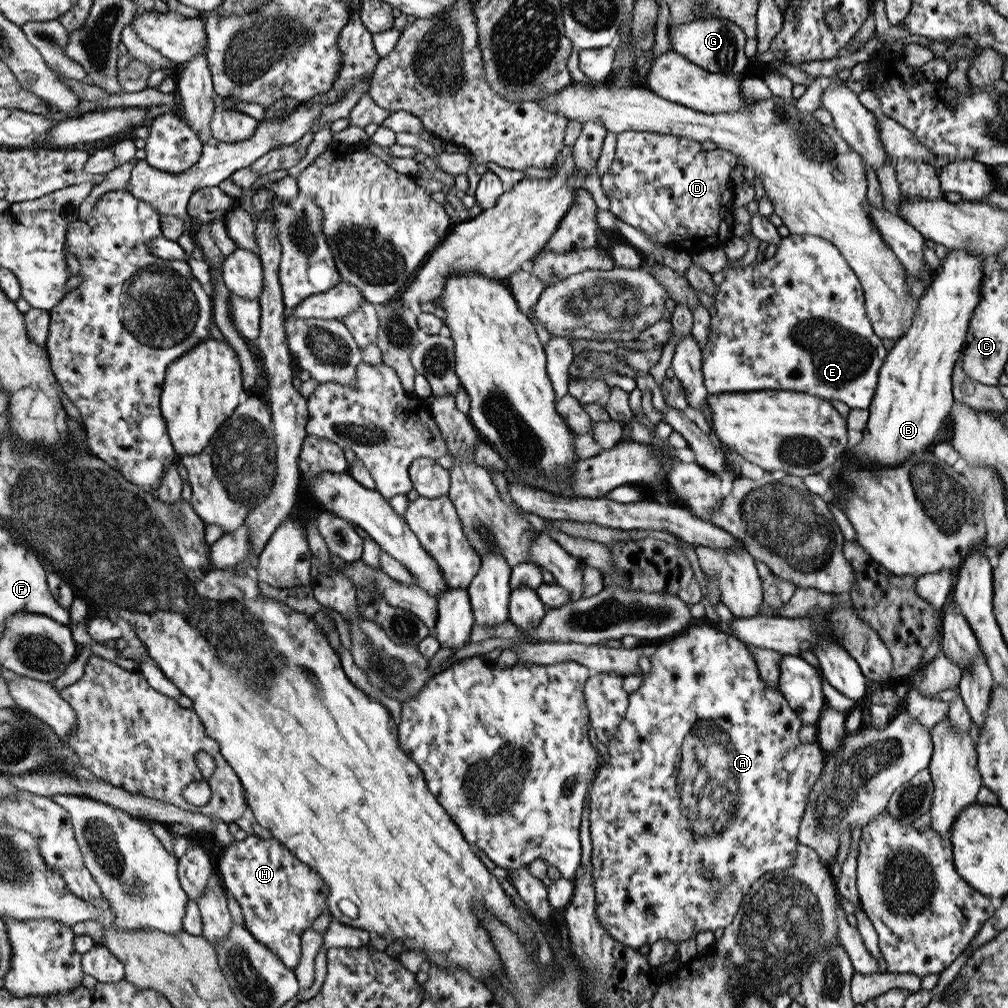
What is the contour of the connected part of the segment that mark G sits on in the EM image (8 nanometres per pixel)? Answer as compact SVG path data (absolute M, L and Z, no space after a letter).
M696 11L691 17L696 20L683 22L671 30L672 50L680 53L684 59L700 65L705 71L724 76L743 77L749 64L753 62L753 59L746 57L744 53L747 40L743 29L725 18L708 16L704 11Z

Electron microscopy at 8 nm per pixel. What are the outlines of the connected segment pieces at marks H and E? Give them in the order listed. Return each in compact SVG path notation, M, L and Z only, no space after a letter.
M256 834L248 835L244 840L235 841L226 847L216 870L220 871L229 894L240 904L243 922L249 932L261 944L268 946L271 952L275 952L280 959L284 960L287 968L294 970L300 963L301 939L304 930L312 927L317 917L329 908L329 904L326 902L328 885L320 877L320 873L316 869L312 869L310 865L304 864L278 839L264 839Z
M791 234L786 237L781 237L780 244L777 245L777 251L770 259L762 259L758 263L749 264L747 266L738 266L734 268L734 266L726 265L723 268L724 274L726 277L724 281L719 285L719 291L715 294L715 307L716 314L712 316L710 323L710 331L708 331L708 341L706 341L706 345L702 348L702 372L703 372L703 382L706 390L710 395L718 394L722 392L742 392L742 391L764 391L764 390L790 390L794 392L804 392L805 394L818 396L818 398L822 398L822 400L831 401L831 400L840 400L840 402L844 402L851 409L868 409L870 406L870 402L872 402L872 398L874 398L874 392L876 392L876 386L879 383L879 370L882 364L884 364L884 360L886 360L886 356L888 354L888 349L884 346L883 340L874 333L874 329L872 328L872 323L867 315L867 310L865 307L865 298L862 290L862 285L856 276L856 273L850 269L850 265L848 265L848 261L842 256L842 253L836 249L836 245L832 244L832 241L828 241L824 239L824 237L816 236L816 235L794 235Z

